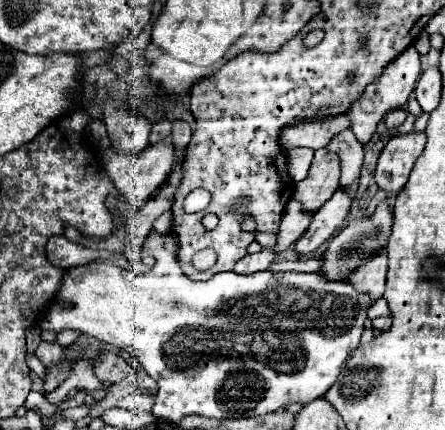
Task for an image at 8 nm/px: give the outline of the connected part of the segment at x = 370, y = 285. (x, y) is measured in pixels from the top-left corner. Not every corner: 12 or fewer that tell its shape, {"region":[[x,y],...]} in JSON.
{"region":[[387,250],[365,258],[351,272],[360,293],[381,298],[387,282]]}

